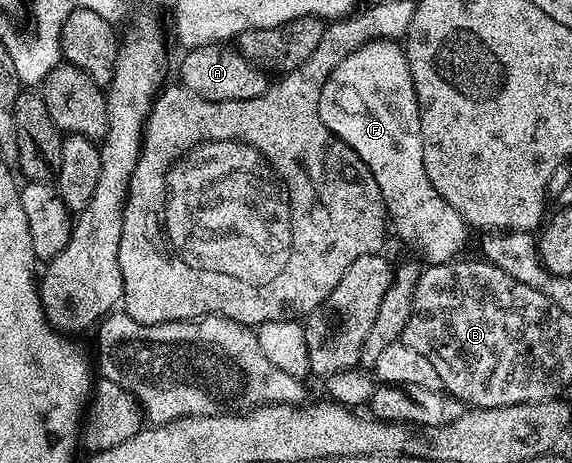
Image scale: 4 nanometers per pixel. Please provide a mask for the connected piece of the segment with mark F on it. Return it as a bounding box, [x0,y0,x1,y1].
[319,40,471,264]

